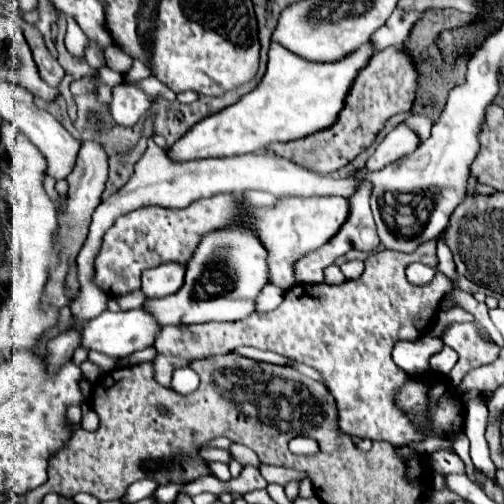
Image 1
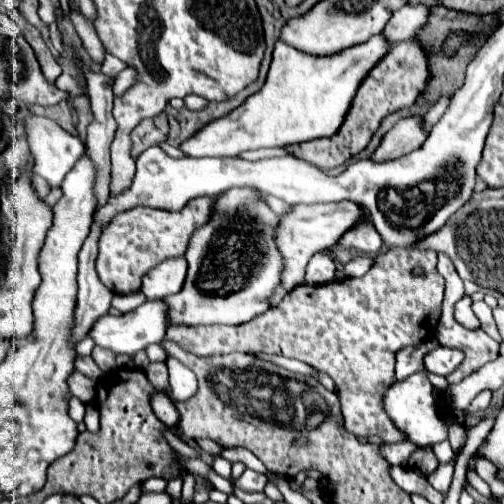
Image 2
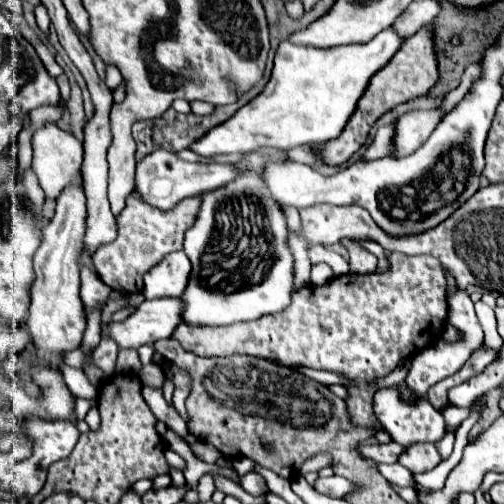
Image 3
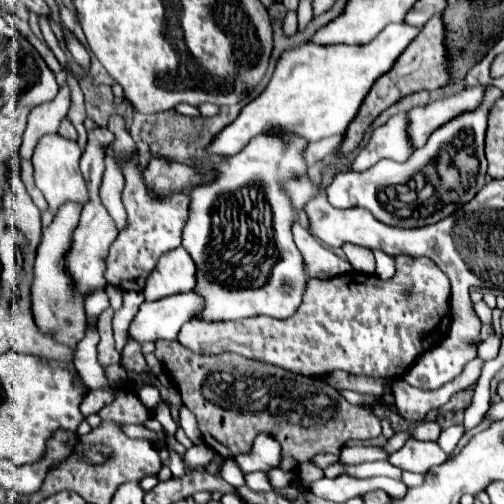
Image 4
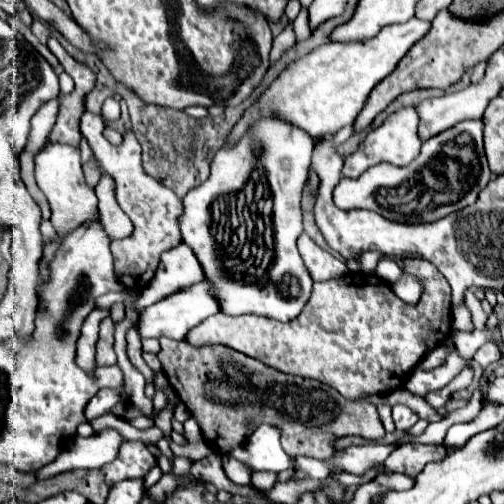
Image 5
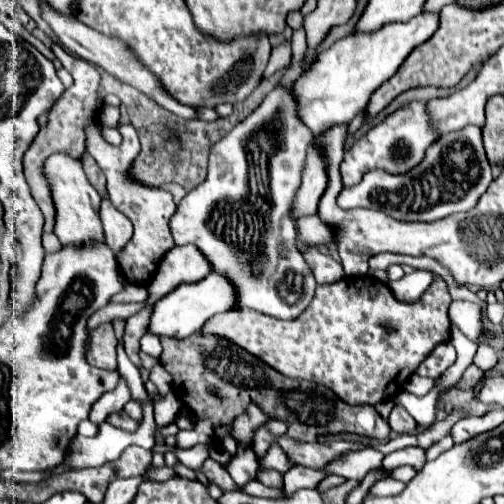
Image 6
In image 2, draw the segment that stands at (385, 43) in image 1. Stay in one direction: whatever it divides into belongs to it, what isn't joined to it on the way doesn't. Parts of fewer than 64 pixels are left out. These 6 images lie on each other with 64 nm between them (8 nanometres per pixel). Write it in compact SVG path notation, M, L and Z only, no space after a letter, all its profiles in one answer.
M402 6L402 8L398 8L382 30L386 42L394 44L394 42L410 40L426 24L428 12L430 12L430 8L424 8L424 6Z

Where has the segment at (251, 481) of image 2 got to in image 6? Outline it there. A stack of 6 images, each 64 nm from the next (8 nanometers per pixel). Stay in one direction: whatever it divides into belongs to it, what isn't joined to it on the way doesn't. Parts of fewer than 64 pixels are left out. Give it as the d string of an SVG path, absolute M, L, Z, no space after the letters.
M258 470L256 480L262 482L264 486L270 486L270 488L282 486L282 474L276 472L276 470Z

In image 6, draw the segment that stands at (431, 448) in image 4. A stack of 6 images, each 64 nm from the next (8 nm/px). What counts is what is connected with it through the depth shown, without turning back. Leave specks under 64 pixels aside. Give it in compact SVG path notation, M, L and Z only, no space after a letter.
M402 448L402 450L390 452L388 456L384 456L384 462L382 462L386 470L394 470L400 466L412 466L416 472L424 464L426 464L426 450L422 448Z

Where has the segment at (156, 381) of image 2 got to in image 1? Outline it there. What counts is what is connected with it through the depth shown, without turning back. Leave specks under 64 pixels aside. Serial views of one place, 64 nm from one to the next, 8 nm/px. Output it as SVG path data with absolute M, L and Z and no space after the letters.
M424 242L412 254L392 250L372 252L364 262L364 274L338 286L294 284L284 292L282 304L266 314L254 312L236 322L162 326L154 342L156 380L162 386L170 386L174 370L188 366L196 358L228 354L236 346L254 346L318 370L324 378L324 386L336 400L338 426L350 436L388 440L396 446L428 438L452 440L464 432L464 402L458 388L452 388L446 376L442 380L442 374L436 374L428 382L428 430L420 430L396 404L396 396L410 380L410 374L394 364L390 352L398 340L420 338L432 326L444 294L454 288L454 282L440 270L436 270L432 282L426 286L408 284L404 270L412 262L422 262L436 270L436 242Z

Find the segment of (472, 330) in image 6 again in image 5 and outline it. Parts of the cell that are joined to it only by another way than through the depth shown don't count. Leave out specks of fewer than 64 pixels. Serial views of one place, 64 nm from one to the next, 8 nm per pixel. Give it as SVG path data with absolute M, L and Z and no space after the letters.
M454 306L454 328L456 330L464 330L464 332L472 332L472 320L470 320L470 310L466 306Z

